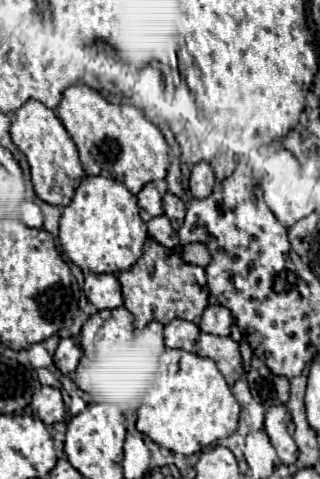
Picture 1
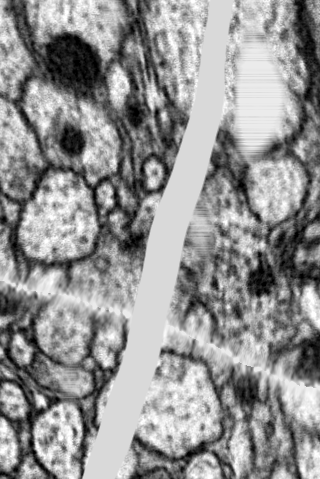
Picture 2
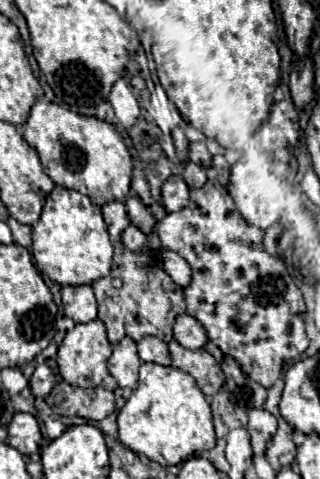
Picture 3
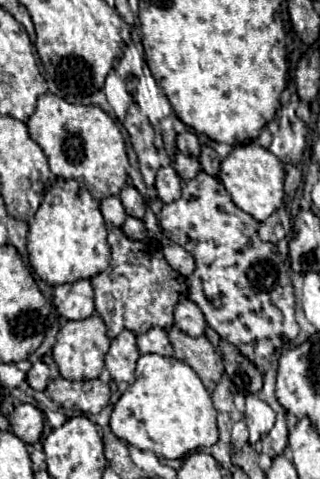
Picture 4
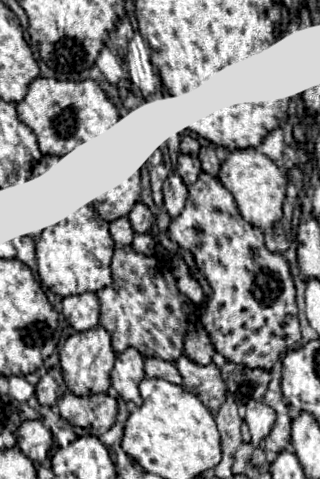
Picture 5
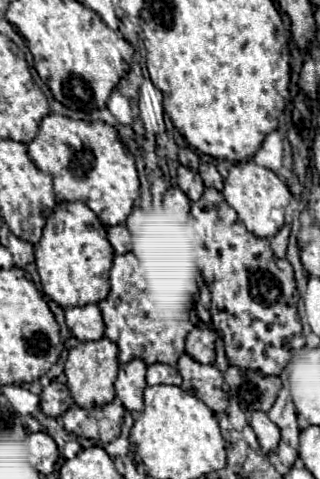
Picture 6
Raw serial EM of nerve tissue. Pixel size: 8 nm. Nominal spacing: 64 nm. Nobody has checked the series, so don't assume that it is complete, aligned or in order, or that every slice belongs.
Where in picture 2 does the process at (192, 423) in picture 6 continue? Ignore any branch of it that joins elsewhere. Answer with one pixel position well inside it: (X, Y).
(179, 412)

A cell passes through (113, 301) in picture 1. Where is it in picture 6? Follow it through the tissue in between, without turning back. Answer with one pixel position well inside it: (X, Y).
(86, 322)

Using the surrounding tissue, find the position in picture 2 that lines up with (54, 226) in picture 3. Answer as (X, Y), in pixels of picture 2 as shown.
(45, 204)

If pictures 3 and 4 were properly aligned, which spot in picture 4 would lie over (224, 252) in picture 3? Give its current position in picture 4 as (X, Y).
(219, 241)

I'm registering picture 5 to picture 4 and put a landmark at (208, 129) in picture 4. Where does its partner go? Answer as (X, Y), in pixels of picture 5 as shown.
(211, 134)

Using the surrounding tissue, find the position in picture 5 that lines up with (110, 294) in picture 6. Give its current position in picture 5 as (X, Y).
(107, 282)

